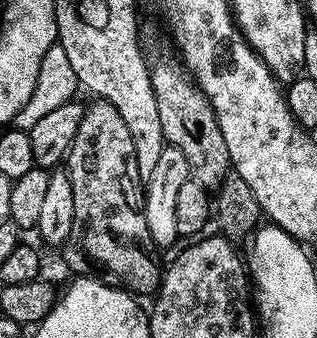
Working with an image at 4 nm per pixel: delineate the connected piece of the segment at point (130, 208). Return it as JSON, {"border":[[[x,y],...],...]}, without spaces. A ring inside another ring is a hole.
{"border":[[[94,98],[92,102],[86,106],[83,121],[79,121],[75,141],[69,147],[67,156],[71,193],[75,193],[75,225],[71,225],[71,237],[67,237],[63,248],[65,263],[71,270],[77,271],[73,273],[78,276],[96,277],[112,286],[133,293],[142,291],[152,296],[161,285],[163,267],[153,260],[155,248],[147,229],[145,212],[139,202],[139,184],[142,180],[133,156],[131,132],[127,130],[123,117],[119,117],[119,109],[115,109],[115,105],[99,98]]]}

